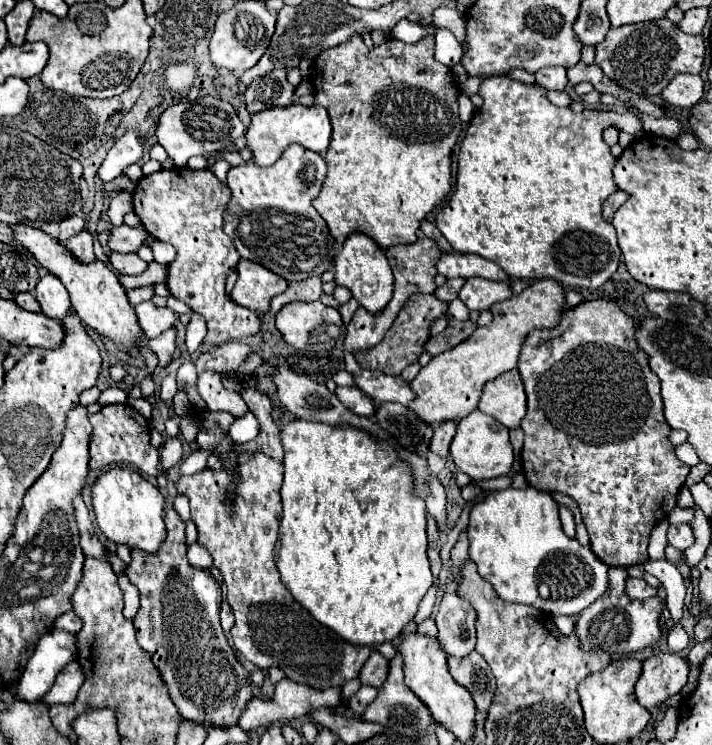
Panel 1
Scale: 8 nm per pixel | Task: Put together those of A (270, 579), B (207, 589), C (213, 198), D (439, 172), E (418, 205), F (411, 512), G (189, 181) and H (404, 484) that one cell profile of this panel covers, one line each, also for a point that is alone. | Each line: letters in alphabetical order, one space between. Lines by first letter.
A
B
C G
D E
F H

